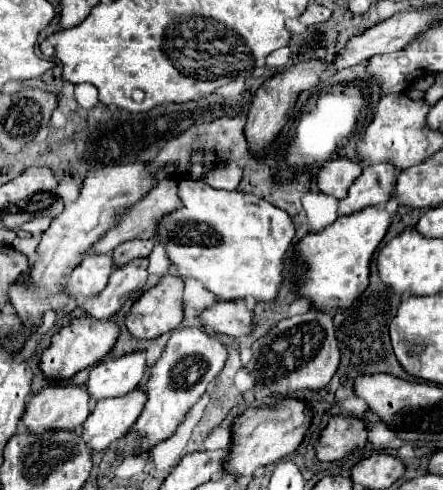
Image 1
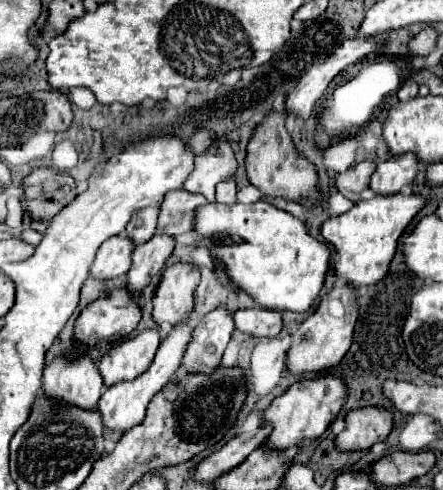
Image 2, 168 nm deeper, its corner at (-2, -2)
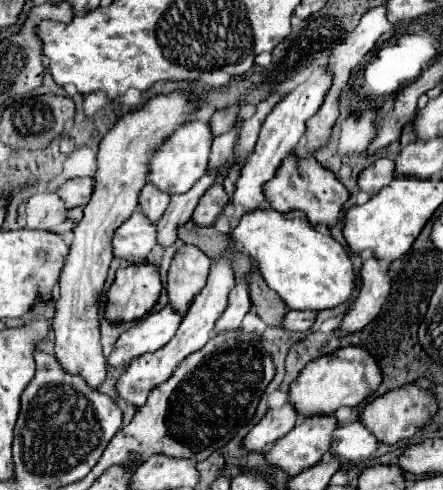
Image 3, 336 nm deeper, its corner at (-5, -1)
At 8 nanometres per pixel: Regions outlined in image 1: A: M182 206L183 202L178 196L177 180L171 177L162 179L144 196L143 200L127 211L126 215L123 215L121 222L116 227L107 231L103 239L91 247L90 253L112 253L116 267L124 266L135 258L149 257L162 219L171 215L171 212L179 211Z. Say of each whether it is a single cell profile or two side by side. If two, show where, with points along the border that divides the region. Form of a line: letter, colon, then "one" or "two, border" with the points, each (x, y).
A: two, border (153, 239), (135, 236), (124, 240), (112, 253)

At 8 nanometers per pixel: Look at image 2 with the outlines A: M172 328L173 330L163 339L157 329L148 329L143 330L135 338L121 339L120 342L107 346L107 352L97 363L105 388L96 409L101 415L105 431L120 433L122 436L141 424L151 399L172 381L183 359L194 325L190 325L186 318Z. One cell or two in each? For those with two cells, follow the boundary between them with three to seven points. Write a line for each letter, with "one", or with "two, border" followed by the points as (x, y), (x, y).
A: two, border (161, 339), (148, 368), (139, 377), (129, 381), (118, 381), (114, 385), (105, 388)

